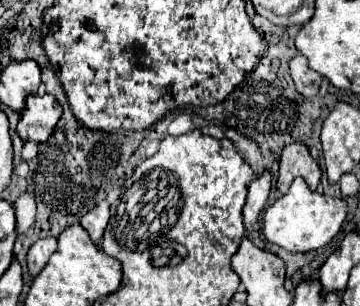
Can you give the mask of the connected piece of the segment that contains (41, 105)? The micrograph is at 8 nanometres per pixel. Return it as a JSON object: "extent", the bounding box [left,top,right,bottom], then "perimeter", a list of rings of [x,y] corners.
{"extent":[18,94,62,142],"perimeter":[[[32,94],[26,98],[22,120],[18,122],[18,134],[24,142],[44,142],[52,134],[56,122],[62,116],[62,106],[52,94]]]}

